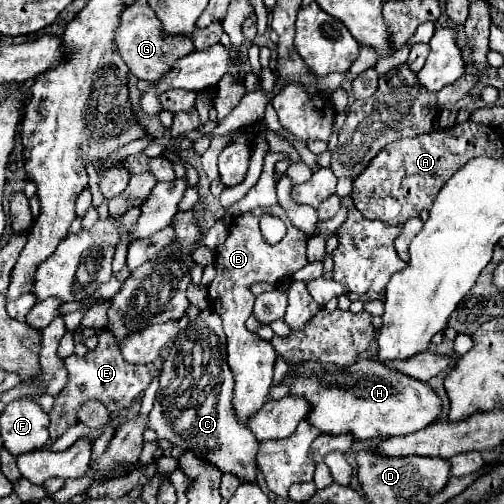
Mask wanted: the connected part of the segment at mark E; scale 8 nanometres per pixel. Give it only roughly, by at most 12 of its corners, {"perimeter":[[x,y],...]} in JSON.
{"perimeter":[[104,330],[98,348],[68,356],[66,388],[50,412],[52,440],[88,398],[128,408],[160,376],[130,364]]}

